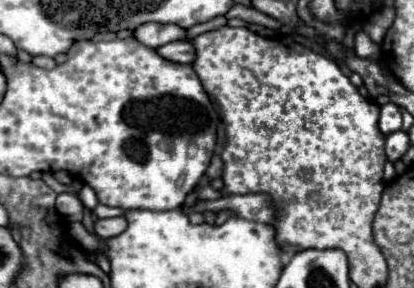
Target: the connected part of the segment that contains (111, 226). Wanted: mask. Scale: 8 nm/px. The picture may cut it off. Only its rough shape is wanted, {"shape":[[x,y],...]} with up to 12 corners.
{"shape":[[124,217],[98,219],[94,231],[108,239],[126,229]]}

